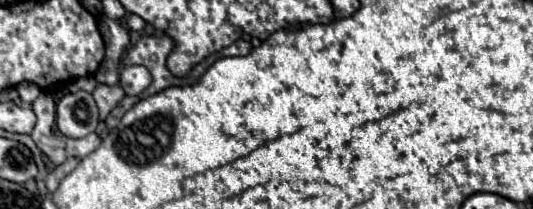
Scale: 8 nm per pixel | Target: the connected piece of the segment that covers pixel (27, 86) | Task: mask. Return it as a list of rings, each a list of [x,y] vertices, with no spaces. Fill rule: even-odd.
[[[23,82],[21,86],[17,86],[17,92],[19,92],[19,98],[21,98],[25,104],[33,104],[33,100],[41,94],[39,86],[33,86],[31,82]]]

